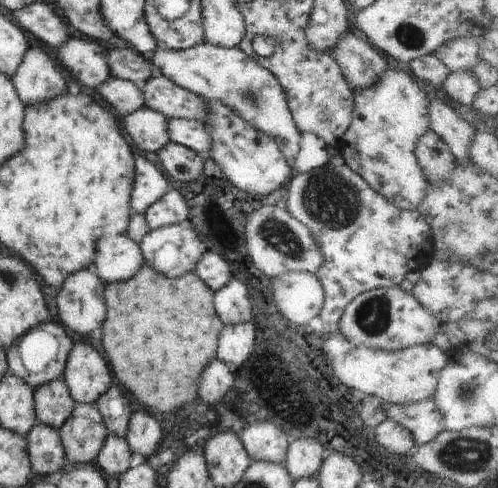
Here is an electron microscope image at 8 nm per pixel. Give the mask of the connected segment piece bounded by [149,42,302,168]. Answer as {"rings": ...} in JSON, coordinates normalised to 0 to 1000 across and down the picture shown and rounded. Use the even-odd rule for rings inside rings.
{"rings":[[[414,86],[363,105],[315,96],[299,117],[301,127],[313,131],[321,148],[349,172],[410,205],[448,209],[498,254],[534,273],[554,291],[584,344],[600,309],[606,273],[588,248],[572,184],[540,143],[510,127],[510,121],[488,109],[480,96],[454,98]]]}

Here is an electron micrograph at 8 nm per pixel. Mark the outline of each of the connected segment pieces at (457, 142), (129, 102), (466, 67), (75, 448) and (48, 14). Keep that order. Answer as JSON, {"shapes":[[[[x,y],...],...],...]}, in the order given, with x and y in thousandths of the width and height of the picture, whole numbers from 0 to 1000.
{"shapes":[[[[867,193],[857,197],[865,266],[900,297],[916,336],[938,342],[946,336],[942,311],[954,258],[928,244],[892,207],[876,205]]],[[[225,154],[189,182],[225,225],[241,234],[241,240],[251,240],[289,215],[279,174]]],[[[920,76],[884,92],[869,113],[886,123],[900,143],[948,145],[968,125],[954,76]]],[[[155,828],[118,877],[131,934],[149,955],[177,953],[193,943],[217,881],[205,850],[187,828]]],[[[82,2],[54,8],[42,18],[20,23],[24,37],[30,37],[30,49],[50,57],[68,70],[76,82],[96,90],[100,98],[112,98],[127,92],[133,80],[141,78],[135,66],[139,49],[131,37],[120,37],[106,25],[104,12]]]]}

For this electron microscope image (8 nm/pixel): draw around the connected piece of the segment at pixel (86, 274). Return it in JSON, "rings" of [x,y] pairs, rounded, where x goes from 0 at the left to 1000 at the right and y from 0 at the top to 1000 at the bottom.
{"rings":[[[161,553],[133,570],[114,594],[118,656],[161,689],[185,684],[213,656],[209,582],[181,553]]]}

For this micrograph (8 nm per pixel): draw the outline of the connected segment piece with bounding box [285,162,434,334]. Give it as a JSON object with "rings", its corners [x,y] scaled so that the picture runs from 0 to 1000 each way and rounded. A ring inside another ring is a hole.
{"rings":[[[659,332],[612,355],[588,359],[576,381],[572,428],[627,477],[649,520],[647,545],[635,555],[633,568],[651,596],[651,619],[641,645],[655,682],[675,678],[695,627],[721,602],[763,588],[801,586],[815,561],[845,557],[871,533],[865,467],[841,430],[817,432],[781,416],[699,338],[673,340]]]}

